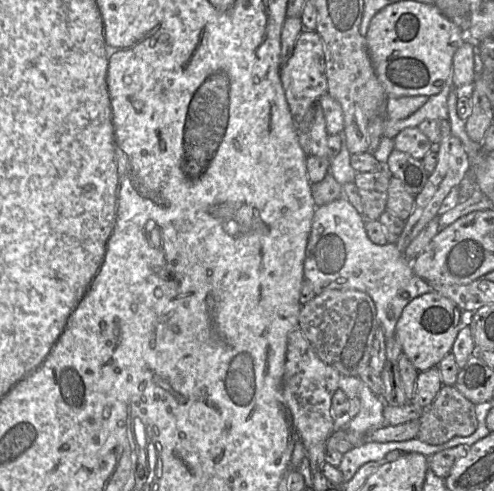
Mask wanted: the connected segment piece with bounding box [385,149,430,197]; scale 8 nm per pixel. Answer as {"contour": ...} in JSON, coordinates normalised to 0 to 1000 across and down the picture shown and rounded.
{"contour":[[[802,303],[791,310],[779,342],[794,360],[812,369],[826,393],[840,401],[854,389],[870,356],[854,328]]]}

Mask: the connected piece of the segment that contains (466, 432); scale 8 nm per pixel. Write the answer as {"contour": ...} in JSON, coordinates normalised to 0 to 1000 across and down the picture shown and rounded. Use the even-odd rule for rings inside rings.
{"contour":[[[921,784],[893,788],[879,817],[858,833],[848,862],[844,892],[870,906],[897,904],[927,888],[951,888],[968,870],[962,823],[935,804]]]}

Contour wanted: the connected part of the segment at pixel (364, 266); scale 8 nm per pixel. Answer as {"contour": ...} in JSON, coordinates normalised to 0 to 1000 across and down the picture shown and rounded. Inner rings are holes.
{"contour":[[[696,399],[640,422],[619,503],[615,568],[632,576],[638,601],[680,589],[719,589],[745,599],[761,623],[763,650],[777,672],[779,690],[787,690],[800,680],[802,660],[818,627],[842,605],[879,591],[860,570],[838,558],[834,532],[826,532],[800,497],[783,495],[771,501],[753,495],[741,475],[739,452],[739,444]]]}

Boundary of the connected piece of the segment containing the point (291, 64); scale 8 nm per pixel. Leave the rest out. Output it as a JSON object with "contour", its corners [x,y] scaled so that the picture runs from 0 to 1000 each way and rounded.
{"contour":[[[613,61],[607,67],[591,114],[569,136],[567,157],[595,251],[607,251],[623,224],[664,189],[658,98],[642,63]]]}

